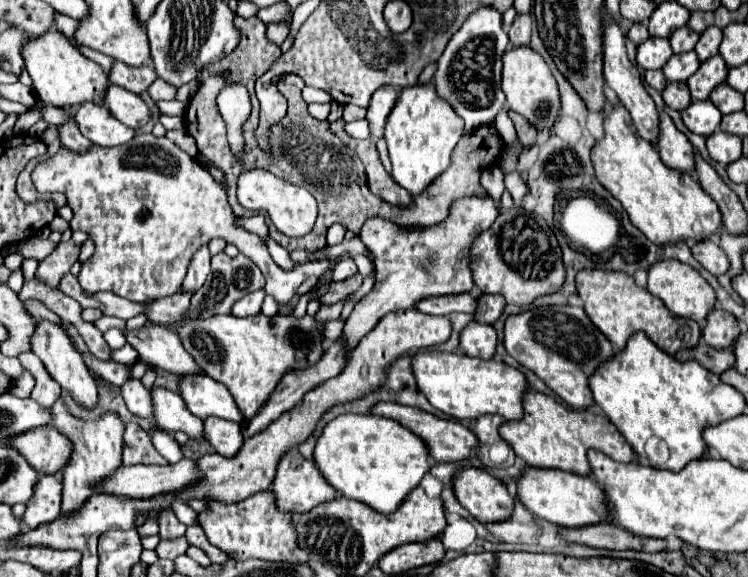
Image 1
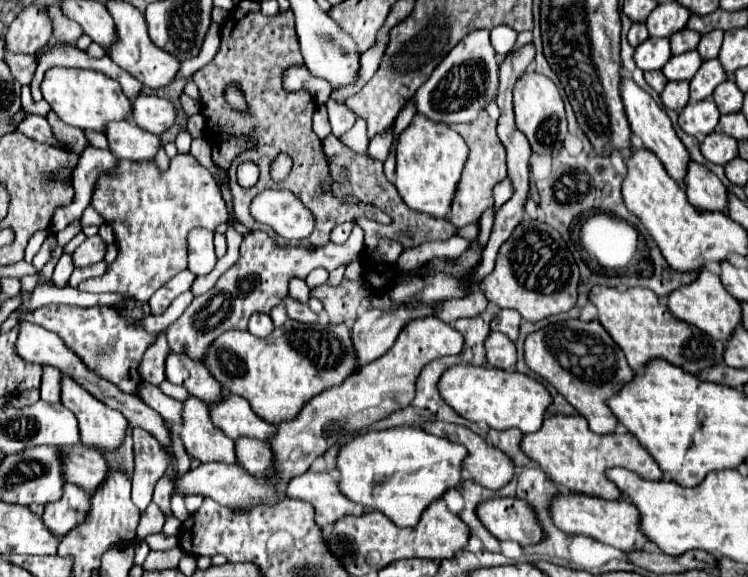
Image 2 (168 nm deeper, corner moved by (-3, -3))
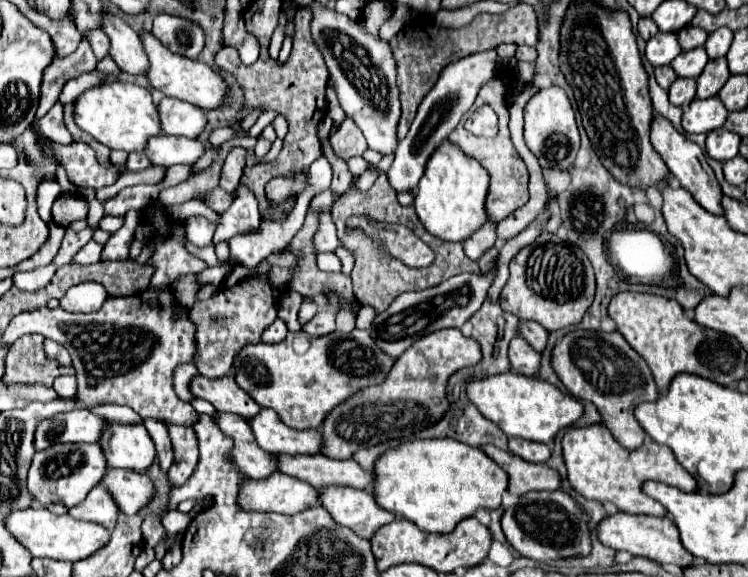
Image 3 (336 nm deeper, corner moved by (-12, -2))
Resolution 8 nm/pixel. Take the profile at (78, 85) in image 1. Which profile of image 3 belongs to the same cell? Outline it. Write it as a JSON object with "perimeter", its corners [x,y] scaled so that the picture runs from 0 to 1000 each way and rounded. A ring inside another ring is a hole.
{"perimeter":[[[144,142],[134,153],[115,156],[104,166],[99,205],[102,215],[128,239],[134,250],[144,253],[147,260],[166,260],[166,263],[193,263],[198,239],[214,236],[214,205],[211,184],[203,177],[201,156],[184,146],[166,146],[166,142]]]}

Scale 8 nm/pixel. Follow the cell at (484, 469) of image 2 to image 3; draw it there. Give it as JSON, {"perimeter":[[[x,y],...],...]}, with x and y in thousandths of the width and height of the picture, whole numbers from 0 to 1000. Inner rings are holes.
{"perimeter":[[[658,769],[644,773],[644,780],[682,825],[682,842],[671,858],[671,875],[675,882],[690,877],[698,856],[703,856],[709,849],[733,849],[733,853],[749,849],[751,828],[741,811],[735,811],[730,804],[703,801],[703,797],[687,790],[684,783],[668,780]]]}

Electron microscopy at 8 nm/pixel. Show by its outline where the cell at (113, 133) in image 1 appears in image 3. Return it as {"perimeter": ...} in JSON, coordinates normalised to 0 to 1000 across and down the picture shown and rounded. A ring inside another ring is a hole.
{"perimeter":[[[211,236],[201,239],[195,253],[195,270],[203,284],[233,288],[233,284],[262,284],[273,270],[275,256],[267,243],[254,243],[246,236]]]}

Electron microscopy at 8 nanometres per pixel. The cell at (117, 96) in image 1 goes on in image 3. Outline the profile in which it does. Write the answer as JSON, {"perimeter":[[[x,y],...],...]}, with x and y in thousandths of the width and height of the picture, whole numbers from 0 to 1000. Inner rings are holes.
{"perimeter":[[[219,170],[211,191],[217,208],[217,225],[222,232],[265,239],[278,215],[275,194],[270,187],[262,187],[238,170]]]}

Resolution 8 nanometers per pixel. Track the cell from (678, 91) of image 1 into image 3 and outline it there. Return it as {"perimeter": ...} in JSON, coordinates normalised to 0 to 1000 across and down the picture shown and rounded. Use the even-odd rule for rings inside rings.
{"perimeter":[[[906,135],[896,149],[893,163],[896,163],[896,177],[901,184],[914,187],[914,184],[920,184],[930,170],[930,139],[928,135]]]}

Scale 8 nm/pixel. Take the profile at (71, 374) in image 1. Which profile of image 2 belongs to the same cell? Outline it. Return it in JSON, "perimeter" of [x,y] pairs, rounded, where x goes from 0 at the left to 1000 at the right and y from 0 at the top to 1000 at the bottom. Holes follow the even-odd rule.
{"perimeter":[[[82,646],[82,667],[84,667],[84,674],[82,674],[82,698],[103,723],[106,747],[108,747],[108,768],[116,771],[116,775],[138,775],[138,778],[146,778],[146,782],[156,778],[159,768],[164,764],[167,744],[172,737],[170,726],[159,712],[154,712],[154,709],[143,705],[140,698],[132,698],[127,688],[122,688],[122,681],[114,678],[92,650]]]}

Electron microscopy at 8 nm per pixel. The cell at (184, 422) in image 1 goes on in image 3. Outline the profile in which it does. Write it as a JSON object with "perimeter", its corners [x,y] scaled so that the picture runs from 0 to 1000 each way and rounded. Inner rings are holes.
{"perimeter":[[[291,718],[289,735],[299,752],[313,759],[310,797],[332,828],[358,828],[358,821],[372,818],[369,790],[342,773],[337,742],[326,724],[318,718]]]}

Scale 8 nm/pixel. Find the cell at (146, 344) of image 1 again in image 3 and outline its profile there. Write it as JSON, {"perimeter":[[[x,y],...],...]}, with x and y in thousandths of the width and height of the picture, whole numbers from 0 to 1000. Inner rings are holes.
{"perimeter":[[[262,652],[254,666],[254,676],[262,690],[278,693],[291,714],[321,718],[324,724],[340,724],[348,714],[348,704],[316,669],[316,659],[307,652],[297,652],[281,659],[275,652]]]}

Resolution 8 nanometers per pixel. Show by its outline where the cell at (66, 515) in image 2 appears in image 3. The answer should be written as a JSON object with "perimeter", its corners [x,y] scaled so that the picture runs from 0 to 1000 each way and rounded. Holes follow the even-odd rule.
{"perimeter":[[[131,839],[112,870],[91,884],[94,894],[104,901],[118,901],[118,905],[131,905],[139,915],[150,919],[155,912],[155,898],[160,891],[160,880],[155,877],[155,867],[144,853],[139,839]]]}

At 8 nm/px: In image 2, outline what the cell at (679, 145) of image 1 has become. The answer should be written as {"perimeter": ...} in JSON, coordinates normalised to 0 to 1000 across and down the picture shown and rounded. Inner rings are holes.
{"perimeter":[[[921,279],[918,303],[910,324],[916,328],[918,345],[924,348],[926,359],[945,362],[945,366],[972,362],[972,328],[943,286]]]}

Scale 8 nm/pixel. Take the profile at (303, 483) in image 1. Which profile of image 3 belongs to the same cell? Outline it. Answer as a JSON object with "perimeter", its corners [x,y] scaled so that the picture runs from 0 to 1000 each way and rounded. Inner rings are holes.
{"perimeter":[[[439,842],[428,853],[428,867],[455,912],[473,919],[489,936],[495,936],[508,912],[516,912],[529,898],[529,891],[505,877],[500,856],[492,849]]]}

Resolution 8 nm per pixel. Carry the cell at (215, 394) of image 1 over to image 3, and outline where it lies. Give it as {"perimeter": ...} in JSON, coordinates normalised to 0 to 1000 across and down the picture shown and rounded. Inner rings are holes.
{"perimeter":[[[353,707],[342,724],[334,728],[345,769],[364,787],[428,787],[430,752],[425,745],[393,745],[382,738],[374,721]]]}

